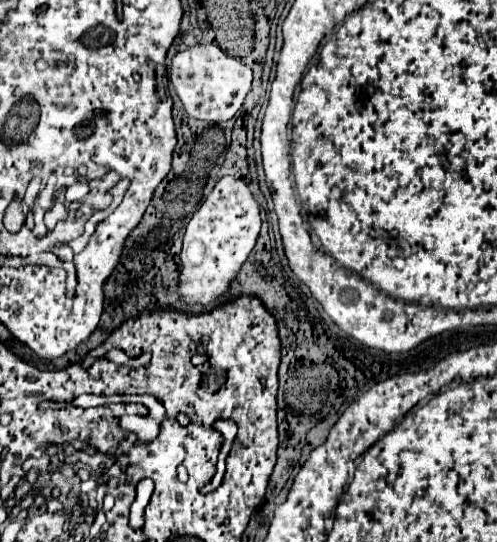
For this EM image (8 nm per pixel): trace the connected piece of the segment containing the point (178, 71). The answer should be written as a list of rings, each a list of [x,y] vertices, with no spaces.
[[[195,45],[185,51],[179,51],[171,61],[169,79],[185,107],[185,111],[203,121],[223,123],[231,119],[245,101],[245,95],[251,89],[251,69],[243,65],[237,57],[227,55],[217,45]]]

